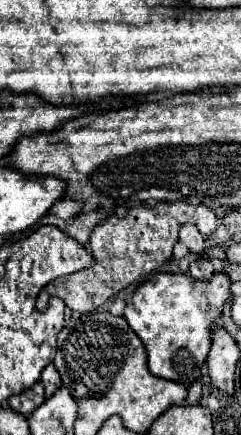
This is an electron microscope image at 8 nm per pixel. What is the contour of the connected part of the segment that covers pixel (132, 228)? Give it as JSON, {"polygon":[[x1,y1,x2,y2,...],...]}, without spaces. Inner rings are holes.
{"polygon":[[160,202,152,206,132,208,126,218,108,218,100,222,92,236,90,236,90,250,94,256,94,266,88,270,74,272,70,276,52,280,48,286,42,288,36,300,38,310,48,308,48,300,58,296,70,310,76,312,90,312,104,304,110,296,118,294,120,290,128,288,134,282,140,282,148,274,160,270,172,256,172,248,178,242,178,230,182,224,206,224,206,236,216,230,216,214,206,206,190,206,186,202]]}

